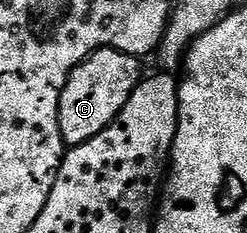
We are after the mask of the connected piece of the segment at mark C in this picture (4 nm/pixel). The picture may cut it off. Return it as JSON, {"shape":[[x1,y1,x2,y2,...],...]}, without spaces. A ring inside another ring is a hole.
{"shape":[[103,47,71,70,59,98,61,137,68,148,80,147,118,120,121,109,125,109,129,97,140,85,139,63,140,60,134,55]]}

